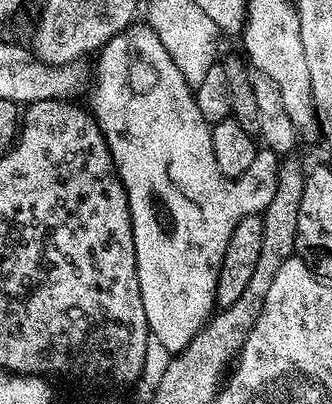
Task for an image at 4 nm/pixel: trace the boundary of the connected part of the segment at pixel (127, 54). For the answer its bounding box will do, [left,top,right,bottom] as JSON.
[90,22,281,353]

